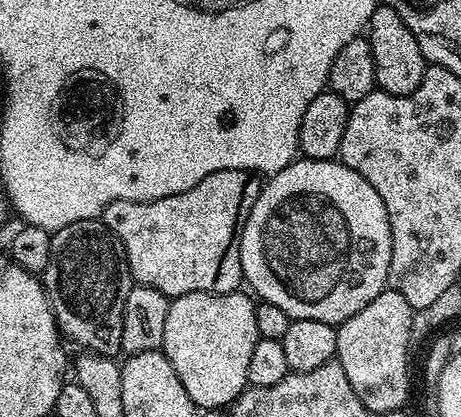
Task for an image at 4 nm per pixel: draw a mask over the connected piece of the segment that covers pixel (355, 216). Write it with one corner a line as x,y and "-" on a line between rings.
300,157
281,172
270,175
262,183
241,232
243,280
252,286
254,297
277,304
291,319
321,320
333,327
361,312
369,300
388,289
390,259
391,229
381,196
377,196
365,176
338,160
314,162
312,158

